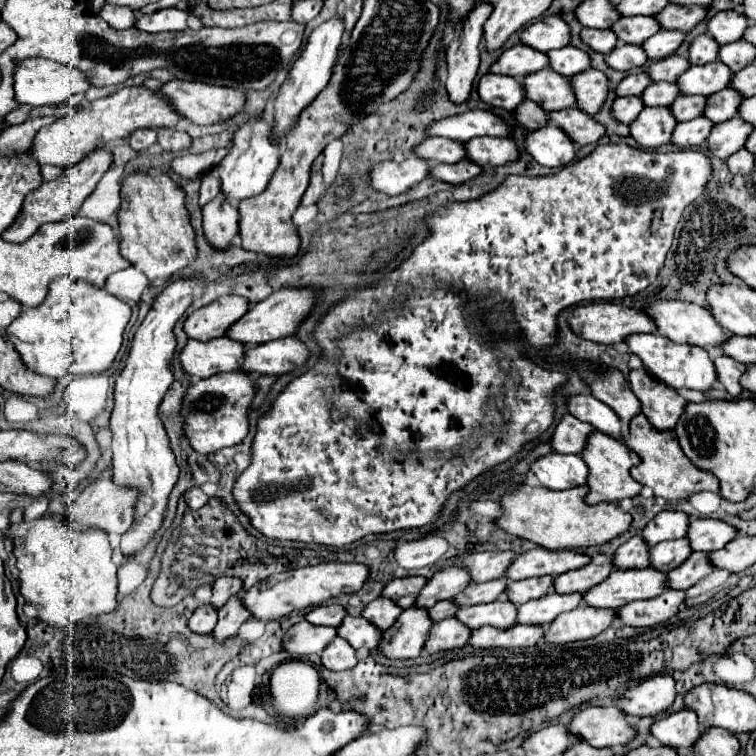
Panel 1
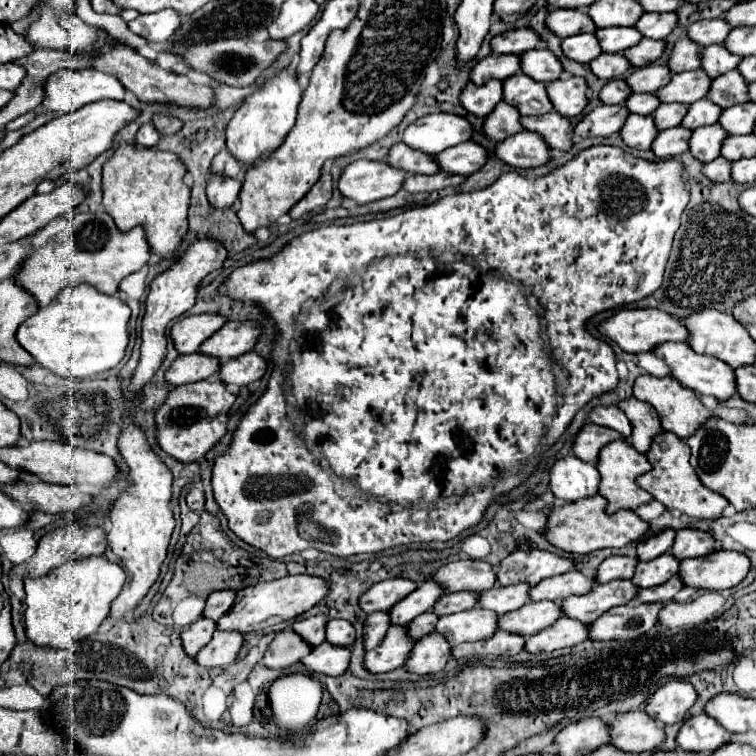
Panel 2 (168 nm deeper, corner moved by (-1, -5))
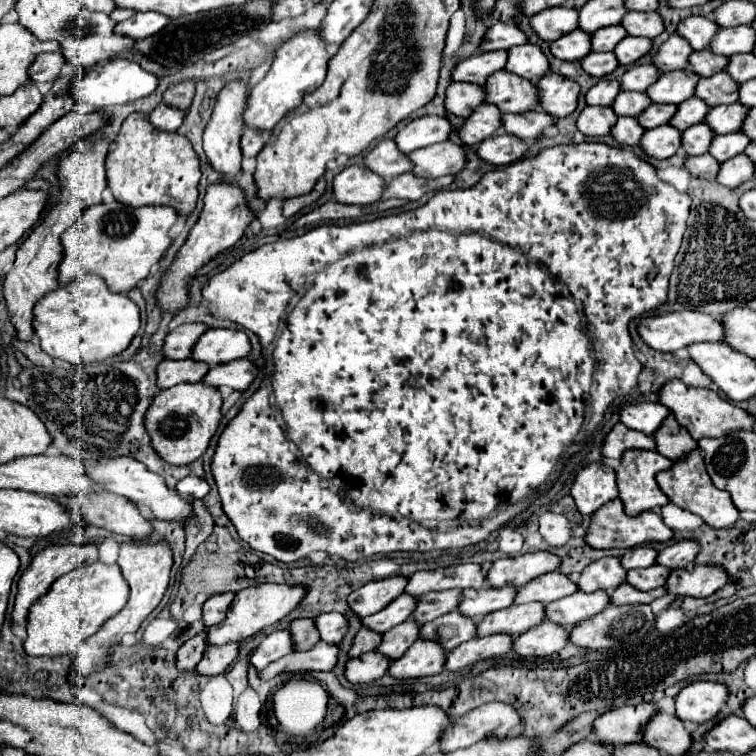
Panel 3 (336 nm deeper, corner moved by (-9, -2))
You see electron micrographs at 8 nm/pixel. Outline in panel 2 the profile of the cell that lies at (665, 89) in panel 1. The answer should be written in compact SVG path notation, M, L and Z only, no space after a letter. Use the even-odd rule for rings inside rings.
M630 94L624 102L626 110L632 114L640 114L640 116L650 116L656 108L658 108L658 98L654 98L654 94Z

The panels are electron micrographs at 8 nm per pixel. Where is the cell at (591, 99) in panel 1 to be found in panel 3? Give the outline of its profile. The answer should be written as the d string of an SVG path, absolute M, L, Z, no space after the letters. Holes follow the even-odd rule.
M550 73L544 75L538 85L540 85L540 105L546 113L560 119L576 111L580 85L574 79Z

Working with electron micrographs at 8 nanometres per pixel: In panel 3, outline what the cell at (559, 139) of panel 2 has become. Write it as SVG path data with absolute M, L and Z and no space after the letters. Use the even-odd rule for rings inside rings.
M526 111L526 113L508 113L502 115L502 127L518 135L520 139L532 139L536 141L538 137L544 135L544 131L554 125L554 117L546 115L546 111Z

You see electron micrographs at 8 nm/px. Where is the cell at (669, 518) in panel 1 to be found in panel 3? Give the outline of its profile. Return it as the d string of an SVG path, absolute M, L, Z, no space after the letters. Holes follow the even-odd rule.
M634 547L634 549L628 549L624 555L622 555L622 565L626 569L640 569L640 567L650 567L656 563L656 557L658 557L658 551L652 549L652 547Z

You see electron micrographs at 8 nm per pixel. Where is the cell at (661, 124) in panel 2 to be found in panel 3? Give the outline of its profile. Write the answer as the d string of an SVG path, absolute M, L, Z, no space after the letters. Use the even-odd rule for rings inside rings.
M650 105L640 117L638 117L638 121L640 121L640 125L644 127L644 129L654 129L654 127L660 127L660 125L666 125L666 123L670 123L670 119L672 119L672 115L674 115L674 109L678 109L676 105Z

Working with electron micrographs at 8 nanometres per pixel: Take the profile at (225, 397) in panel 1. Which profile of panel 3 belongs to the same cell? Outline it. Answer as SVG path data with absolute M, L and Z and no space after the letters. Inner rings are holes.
M186 383L160 391L146 411L146 429L156 453L170 465L188 465L204 455L222 419L222 395L206 383Z

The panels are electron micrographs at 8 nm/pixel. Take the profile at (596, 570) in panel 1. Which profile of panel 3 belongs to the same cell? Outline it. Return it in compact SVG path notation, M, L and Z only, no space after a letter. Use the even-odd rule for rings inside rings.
M554 571L554 573L540 575L538 579L520 587L514 603L530 603L530 601L550 603L550 601L562 599L566 595L572 595L576 591L578 591L578 585L574 581L570 581L568 575Z

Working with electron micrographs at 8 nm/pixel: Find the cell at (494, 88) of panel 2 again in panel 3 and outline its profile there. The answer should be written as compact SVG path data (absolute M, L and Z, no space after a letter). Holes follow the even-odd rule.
M452 83L446 91L446 111L460 115L460 117L468 117L474 113L474 107L482 105L482 87L476 83Z

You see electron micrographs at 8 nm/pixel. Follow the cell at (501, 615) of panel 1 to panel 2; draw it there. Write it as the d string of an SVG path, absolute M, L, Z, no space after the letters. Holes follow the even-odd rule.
M470 608L466 612L438 618L436 632L442 634L452 646L462 642L476 642L490 638L490 634L496 632L496 618L498 614L492 614L490 610Z

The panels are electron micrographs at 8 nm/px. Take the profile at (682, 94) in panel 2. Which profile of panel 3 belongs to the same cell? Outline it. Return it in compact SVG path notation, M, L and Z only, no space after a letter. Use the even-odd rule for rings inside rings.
M690 69L670 71L662 73L658 81L646 89L646 95L652 99L652 103L682 103L690 97L694 97L694 83L698 83L698 75Z

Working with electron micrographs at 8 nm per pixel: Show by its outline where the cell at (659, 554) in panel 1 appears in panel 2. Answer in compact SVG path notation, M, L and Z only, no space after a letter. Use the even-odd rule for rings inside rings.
M666 552L662 558L654 558L650 562L638 562L634 576L630 580L638 588L654 588L676 576L678 564L680 562L674 562L674 558L670 558L670 554Z

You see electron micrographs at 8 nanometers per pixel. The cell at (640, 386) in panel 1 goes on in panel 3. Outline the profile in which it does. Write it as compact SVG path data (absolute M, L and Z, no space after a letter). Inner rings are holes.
M670 379L658 391L658 401L670 409L670 413L690 431L690 435L698 441L700 437L722 437L736 429L752 429L754 417L742 411L740 407L724 401L716 391L704 387L690 387L682 379Z

